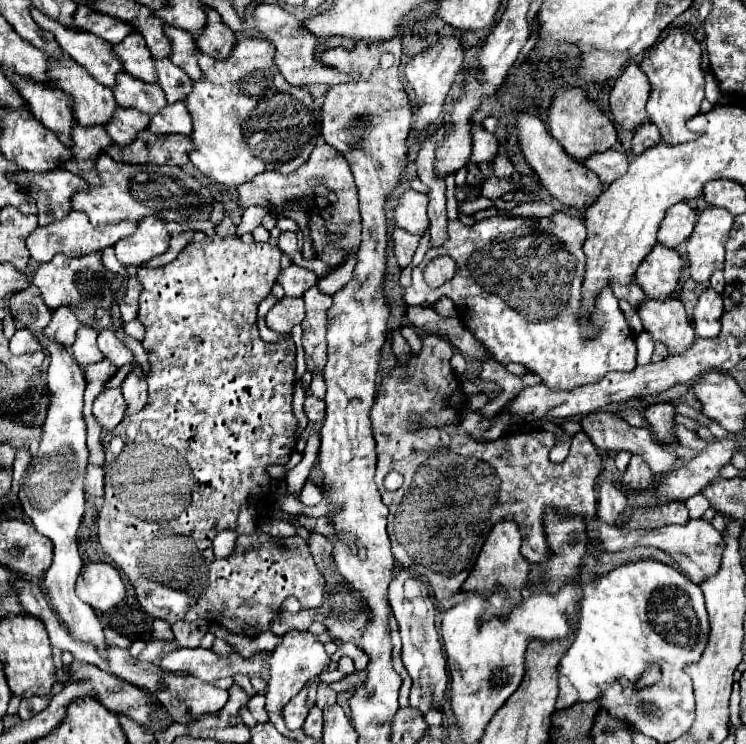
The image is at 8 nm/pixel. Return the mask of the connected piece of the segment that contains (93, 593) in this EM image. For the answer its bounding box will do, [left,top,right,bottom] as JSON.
[76,562,124,612]

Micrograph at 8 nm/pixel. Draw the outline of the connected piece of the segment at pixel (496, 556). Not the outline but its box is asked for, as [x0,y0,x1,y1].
[462,518,532,604]

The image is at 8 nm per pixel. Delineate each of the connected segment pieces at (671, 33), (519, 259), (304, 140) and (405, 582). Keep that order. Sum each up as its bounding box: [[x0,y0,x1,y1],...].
[[640,28,704,144],[402,212,636,390],[186,38,320,186],[388,568,448,714]]

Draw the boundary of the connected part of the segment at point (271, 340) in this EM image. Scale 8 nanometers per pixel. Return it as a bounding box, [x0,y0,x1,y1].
[256,318,288,344]

